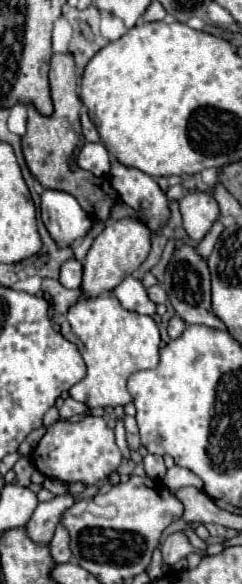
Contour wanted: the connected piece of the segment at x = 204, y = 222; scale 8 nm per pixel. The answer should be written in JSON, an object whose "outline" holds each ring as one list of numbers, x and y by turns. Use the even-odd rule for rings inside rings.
{"outline":[[189,192,179,202,179,206,183,214,183,228,195,242,201,242,211,226,219,220,219,206,215,198,207,192]]}

